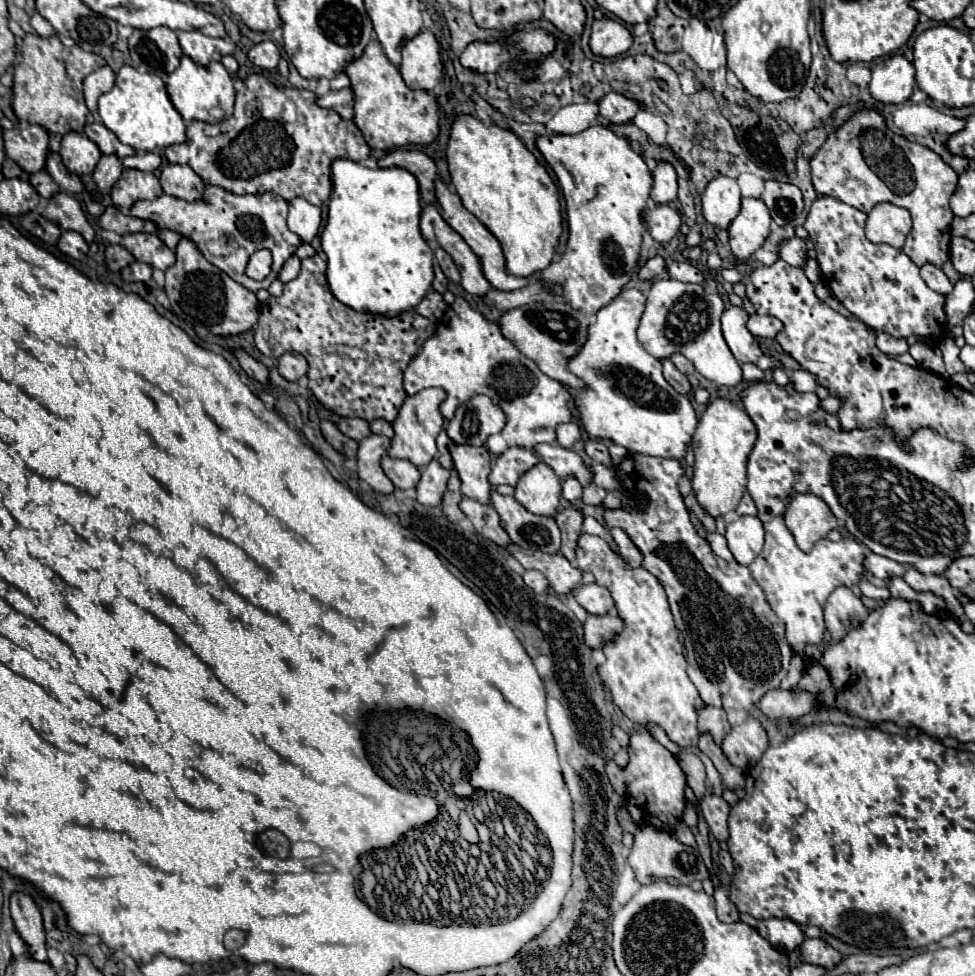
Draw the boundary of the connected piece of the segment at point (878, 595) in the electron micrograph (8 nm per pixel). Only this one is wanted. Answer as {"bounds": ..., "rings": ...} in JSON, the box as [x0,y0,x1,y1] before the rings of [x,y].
{"bounds":[858,580,891,601],"rings":[[[861,580],[858,586],[861,589],[861,594],[865,595],[866,597],[884,601],[891,597],[891,593],[888,588],[876,587],[866,580]]]}

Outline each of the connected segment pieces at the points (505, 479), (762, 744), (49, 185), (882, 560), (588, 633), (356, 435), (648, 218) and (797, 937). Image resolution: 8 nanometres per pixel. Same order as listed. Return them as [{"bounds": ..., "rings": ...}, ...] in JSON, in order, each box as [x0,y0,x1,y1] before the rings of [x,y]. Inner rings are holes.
[{"bounds":[488,447,540,487],"rings":[[[512,447],[498,455],[498,459],[492,465],[492,471],[488,475],[488,481],[492,487],[498,485],[516,485],[518,477],[528,471],[532,465],[536,465],[540,459],[522,447]]]},{"bounds":[720,717,768,767],"rings":[[[750,717],[742,725],[732,727],[730,733],[722,739],[720,747],[732,765],[748,767],[748,759],[752,765],[762,757],[762,751],[768,747],[768,737],[760,723]]]},{"bounds":[30,171,60,199],"rings":[[[46,171],[32,173],[32,175],[30,175],[30,183],[32,183],[32,187],[34,187],[44,199],[48,199],[48,197],[52,197],[52,195],[56,195],[56,193],[60,191],[60,187],[54,183],[54,179],[52,179]]]},{"bounds":[864,553,906,579],"rings":[[[868,553],[864,557],[864,569],[868,573],[872,573],[874,577],[880,577],[880,579],[888,579],[892,575],[900,575],[902,577],[902,571],[906,571],[904,565],[888,559],[888,557],[876,555],[876,553]]]},{"bounds":[584,615,622,649],"rings":[[[588,615],[584,621],[584,643],[590,649],[600,649],[602,643],[608,643],[622,631],[622,619],[618,615]]]},{"bounds":[338,417,370,441],"rings":[[[342,417],[342,419],[338,419],[338,429],[346,435],[346,437],[350,437],[350,439],[356,439],[356,441],[360,441],[360,439],[364,439],[364,437],[368,437],[370,435],[370,429],[368,429],[368,423],[364,421],[364,419],[350,419],[350,417]]]},{"bounds":[642,205,680,243],"rings":[[[654,205],[642,211],[642,221],[648,229],[648,233],[652,235],[654,241],[666,243],[670,241],[678,229],[680,229],[680,213],[676,209],[672,209],[670,205]]]},{"bounds":[756,918,804,953],"rings":[[[770,918],[759,921],[756,930],[782,953],[794,951],[804,941],[804,933],[800,931],[800,927],[788,919]]]}]

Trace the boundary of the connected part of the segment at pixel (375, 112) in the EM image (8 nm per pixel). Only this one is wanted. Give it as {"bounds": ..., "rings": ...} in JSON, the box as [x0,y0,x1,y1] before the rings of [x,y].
{"bounds":[344,39,438,151],"rings":[[[372,39],[364,53],[344,69],[354,91],[354,125],[362,131],[370,149],[388,151],[408,143],[432,143],[438,135],[438,99],[432,91],[410,89],[398,67],[390,63],[378,39]]]}

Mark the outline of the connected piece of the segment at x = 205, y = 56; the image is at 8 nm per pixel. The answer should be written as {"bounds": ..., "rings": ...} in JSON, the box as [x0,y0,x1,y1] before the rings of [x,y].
{"bounds":[178,31,234,65],"rings":[[[178,31],[178,39],[180,39],[182,51],[198,65],[220,61],[222,55],[234,51],[234,45],[230,39],[214,39],[200,31]]]}

